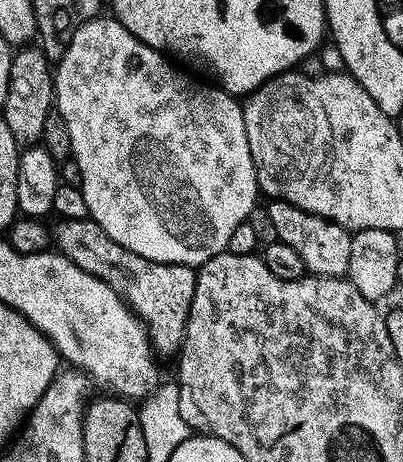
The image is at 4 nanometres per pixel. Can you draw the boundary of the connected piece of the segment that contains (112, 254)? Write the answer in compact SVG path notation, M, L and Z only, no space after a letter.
M91 218L60 220L54 228L54 244L61 256L74 262L86 274L94 274L120 295L148 330L148 339L161 357L175 357L184 341L190 302L194 302L197 269L191 264L163 264L142 258L126 246L118 246Z

